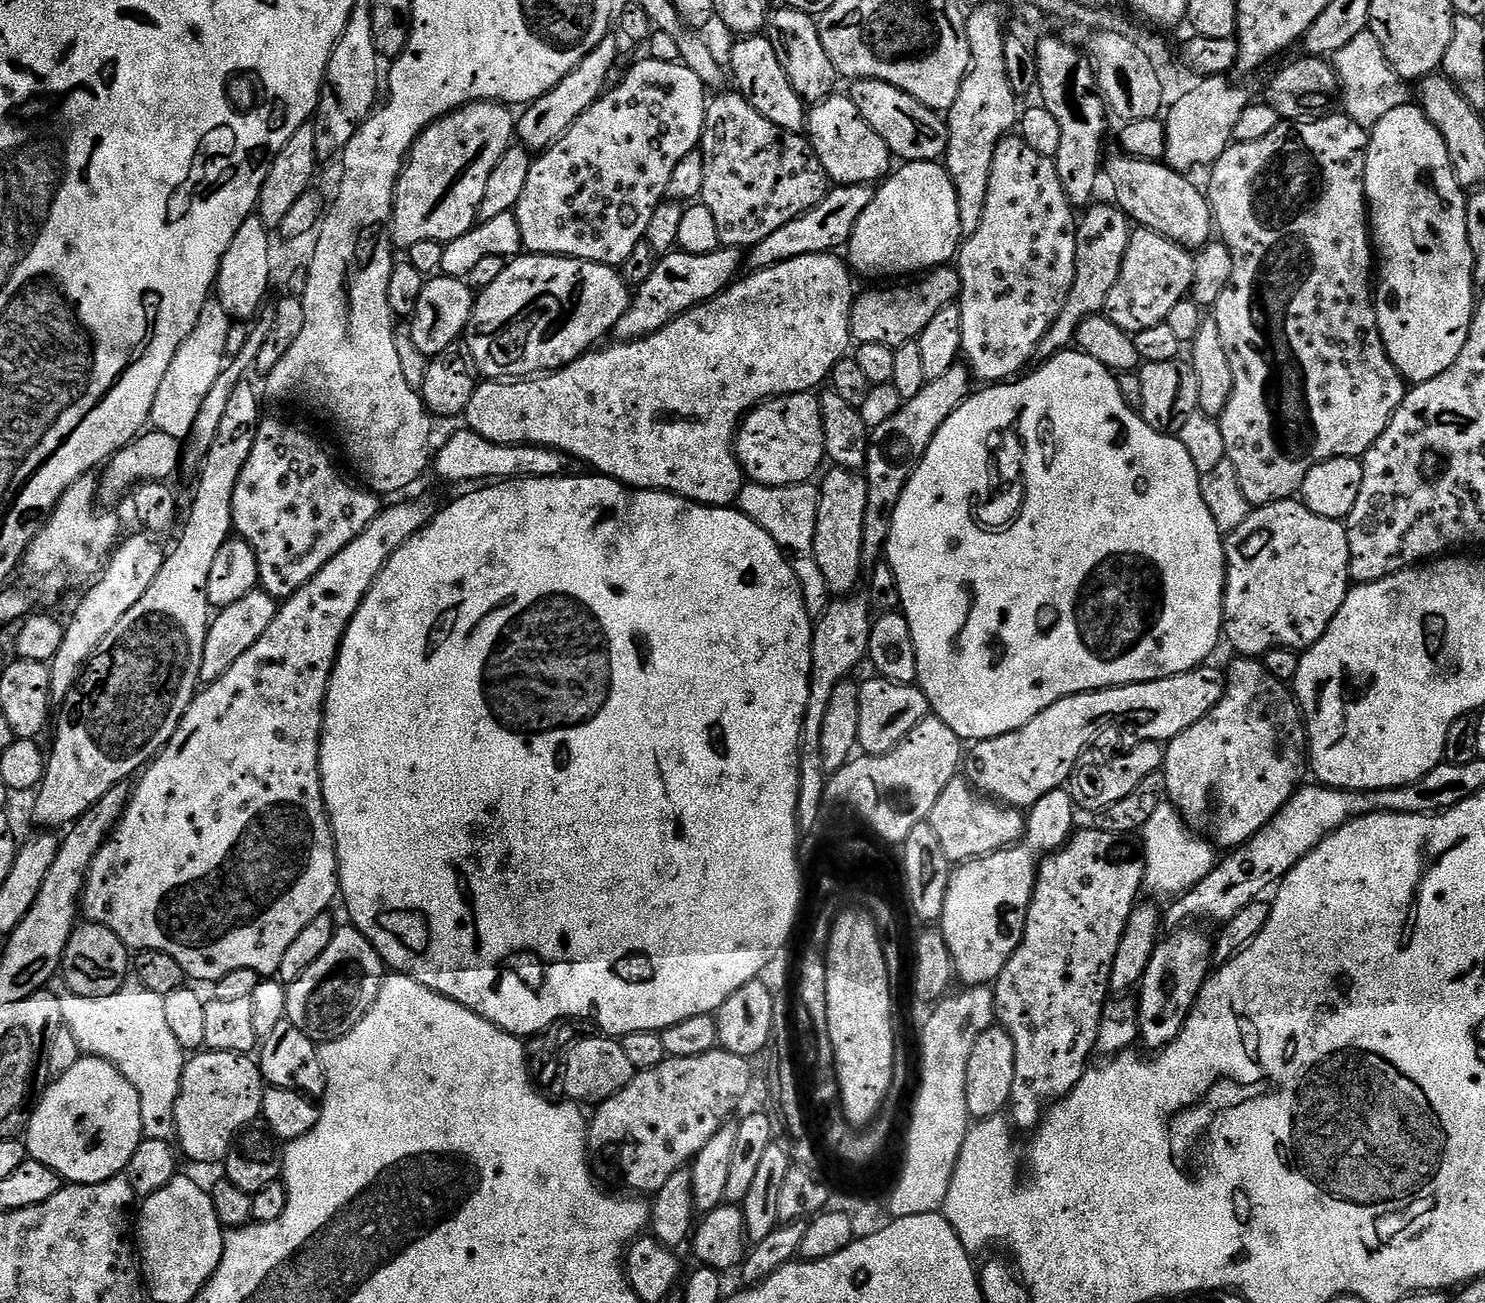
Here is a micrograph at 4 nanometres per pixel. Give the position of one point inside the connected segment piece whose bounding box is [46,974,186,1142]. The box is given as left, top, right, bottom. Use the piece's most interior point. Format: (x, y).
(129, 1029)

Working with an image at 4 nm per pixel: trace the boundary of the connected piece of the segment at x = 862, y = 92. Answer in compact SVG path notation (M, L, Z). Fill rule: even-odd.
M858 80L851 87L850 95L858 106L860 116L872 127L874 134L878 134L878 138L886 142L893 157L904 162L913 160L936 162L947 153L948 122L941 113L930 110L890 82Z

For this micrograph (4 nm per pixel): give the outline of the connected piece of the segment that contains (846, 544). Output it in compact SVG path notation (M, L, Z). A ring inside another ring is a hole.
M833 467L832 472L825 471L823 473L824 481L819 481L818 487L820 490L820 501L818 502L818 526L816 527L816 533L814 534L814 554L816 555L816 561L818 562L818 570L822 570L822 578L826 578L828 583L828 591L832 594L852 594L857 591L856 587L861 587L862 576L860 580L860 571L866 568L864 563L864 547L862 546L862 522L866 518L866 498L868 497L868 478L864 475L863 471L853 470L850 468L838 468Z

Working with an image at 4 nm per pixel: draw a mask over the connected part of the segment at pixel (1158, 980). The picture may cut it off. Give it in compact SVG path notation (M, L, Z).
M1181 926L1171 934L1165 935L1159 941L1150 958L1150 966L1146 966L1144 979L1138 985L1138 1003L1140 1005L1140 1039L1141 1045L1159 1050L1165 1048L1182 1030L1186 1018L1191 1014L1192 1008L1196 1005L1196 999L1200 996L1200 991L1204 989L1204 983L1210 978L1210 973L1214 968L1214 940L1210 935L1199 932L1196 926Z

